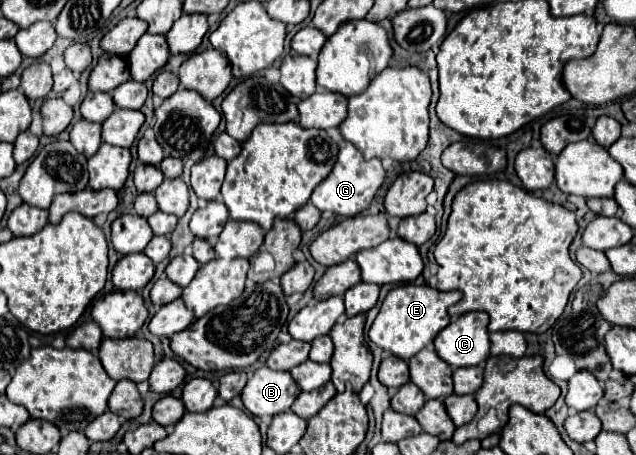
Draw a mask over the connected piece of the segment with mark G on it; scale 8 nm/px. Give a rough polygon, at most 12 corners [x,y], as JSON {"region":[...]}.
{"region":[[343,139],[333,173],[315,187],[321,211],[355,217],[383,181],[381,159]]}

